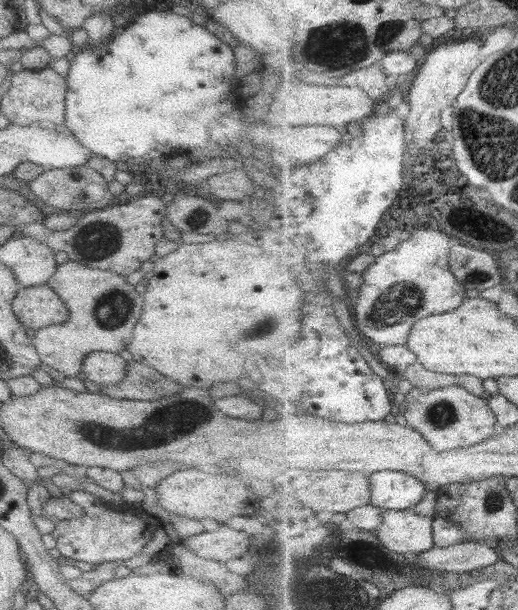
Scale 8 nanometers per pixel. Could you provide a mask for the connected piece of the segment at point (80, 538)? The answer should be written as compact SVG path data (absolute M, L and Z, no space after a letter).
M74 490L69 494L69 498L83 508L84 513L77 518L67 520L55 520L53 530L50 535L55 540L55 550L60 556L88 562L89 564L99 564L102 562L126 561L137 556L138 552L152 539L151 532L155 532L160 519L145 516L143 512L125 512L123 514L115 506L94 505L95 499L85 491Z

